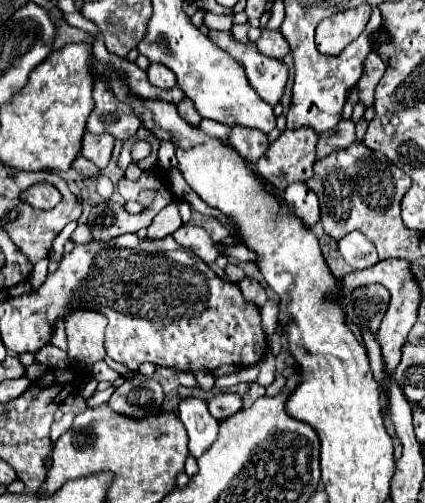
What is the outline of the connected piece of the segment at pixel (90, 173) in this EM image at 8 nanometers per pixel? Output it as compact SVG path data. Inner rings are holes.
M81 155L73 161L73 169L75 169L75 171L79 171L79 173L83 173L85 177L97 177L97 175L101 173L101 169L99 169L99 167L95 167L91 161L83 159Z

